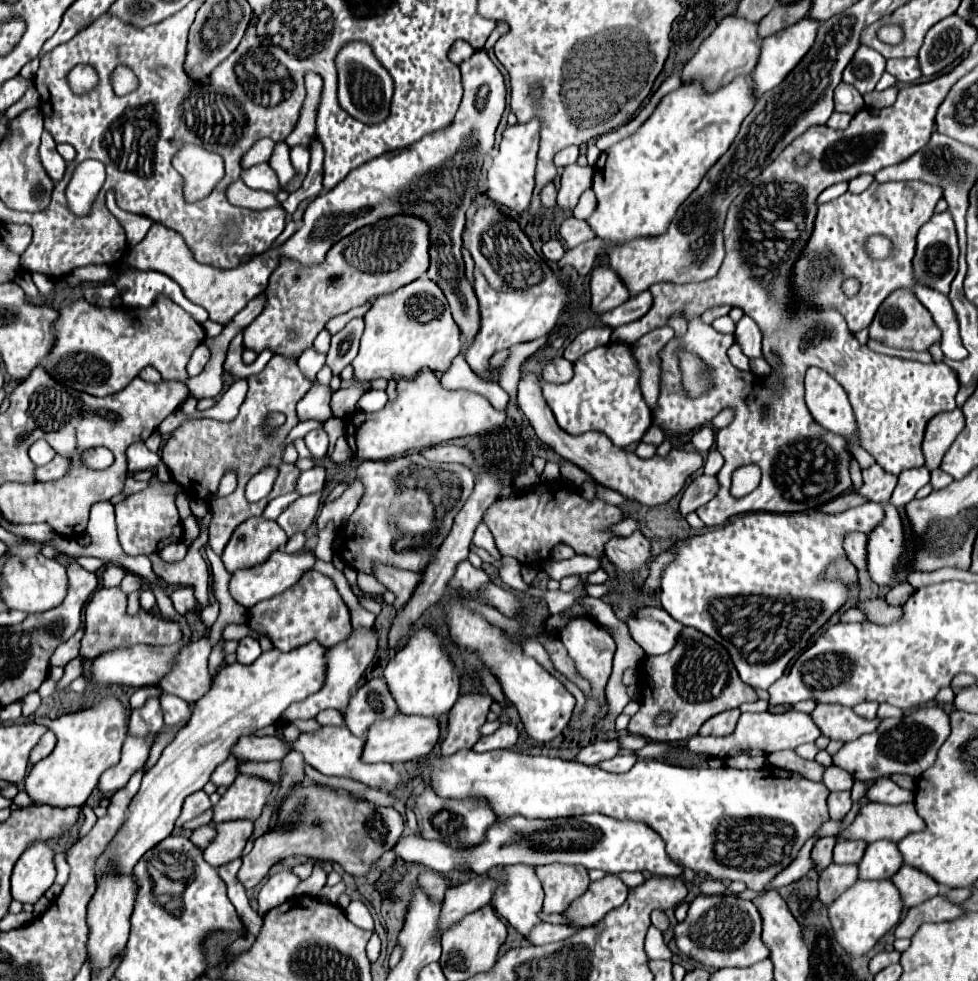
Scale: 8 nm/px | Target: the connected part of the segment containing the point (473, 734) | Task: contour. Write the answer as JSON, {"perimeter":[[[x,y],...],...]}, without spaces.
{"perimeter":[[[467,693],[457,699],[457,705],[449,711],[447,735],[441,743],[443,755],[451,755],[459,749],[471,749],[481,739],[481,725],[491,707],[491,697],[483,693]]]}

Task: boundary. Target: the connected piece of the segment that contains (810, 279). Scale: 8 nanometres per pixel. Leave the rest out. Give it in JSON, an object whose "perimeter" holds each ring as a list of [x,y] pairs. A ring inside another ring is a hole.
{"perimeter":[[[873,181],[863,193],[843,193],[841,197],[819,205],[817,221],[813,233],[793,265],[791,273],[791,299],[797,307],[817,307],[835,309],[843,315],[849,331],[857,331],[871,325],[879,305],[889,293],[901,287],[913,287],[913,255],[915,237],[919,229],[931,219],[935,203],[943,197],[939,185],[929,185],[923,181],[903,181],[903,183],[879,183]],[[871,235],[885,235],[893,241],[893,255],[889,259],[873,261],[865,253],[865,241]],[[855,277],[861,289],[855,297],[847,297],[841,289],[845,279]]]}

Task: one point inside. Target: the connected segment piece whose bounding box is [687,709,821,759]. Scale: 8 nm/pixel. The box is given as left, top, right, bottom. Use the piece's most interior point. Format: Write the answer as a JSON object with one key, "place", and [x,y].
{"place":[757,733]}

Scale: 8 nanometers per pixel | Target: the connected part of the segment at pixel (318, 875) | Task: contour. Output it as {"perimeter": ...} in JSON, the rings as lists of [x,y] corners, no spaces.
{"perimeter":[[[317,863],[317,865],[313,867],[311,877],[305,879],[305,881],[301,881],[295,893],[297,893],[297,895],[311,895],[311,897],[315,897],[315,895],[323,889],[325,881],[327,881],[327,871],[323,869],[323,865]]]}

